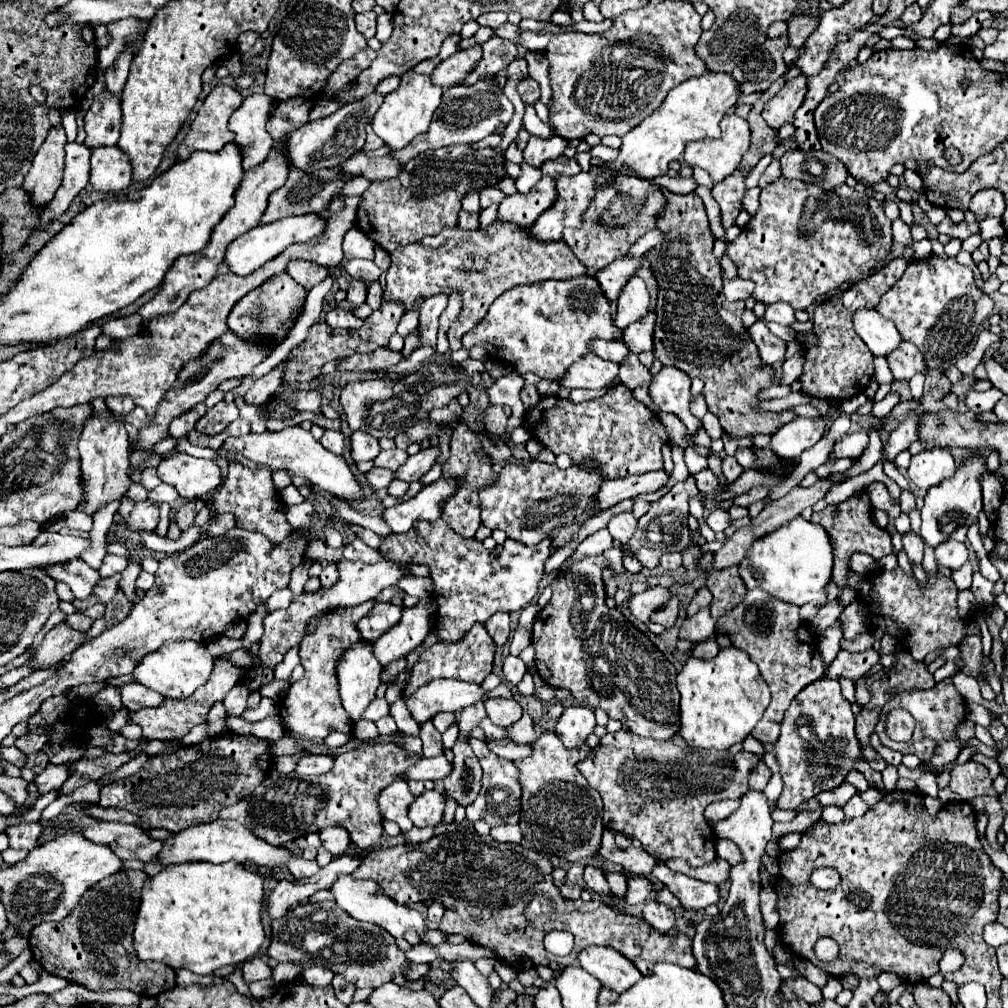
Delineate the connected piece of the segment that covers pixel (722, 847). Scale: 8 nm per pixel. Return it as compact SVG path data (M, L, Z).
M718 840L718 842L716 842L716 854L718 854L718 858L728 860L732 866L738 864L740 860L743 860L743 856L740 856L740 852L738 852L738 848L732 844L732 840Z

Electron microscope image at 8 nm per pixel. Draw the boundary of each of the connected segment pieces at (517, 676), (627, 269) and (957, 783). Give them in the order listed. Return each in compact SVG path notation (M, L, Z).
M510 654L504 658L504 670L502 672L510 684L518 684L522 680L522 676L526 674L526 664L518 656Z
M646 254L638 258L622 256L614 260L612 264L608 264L606 268L602 268L602 272L596 272L596 280L600 282L604 294L608 296L608 300L612 300L612 304L616 304L618 292L622 292L622 288L626 286L626 280L630 280L630 276L638 272L644 260L646 260Z
M966 762L962 766L956 766L950 772L948 786L964 802L970 802L972 798L984 796L984 794L996 796L996 790L992 788L992 778L988 776L986 766L984 764L976 764L976 762Z

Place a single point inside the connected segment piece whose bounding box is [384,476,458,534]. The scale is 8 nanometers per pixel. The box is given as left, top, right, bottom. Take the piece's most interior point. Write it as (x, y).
(427, 505)

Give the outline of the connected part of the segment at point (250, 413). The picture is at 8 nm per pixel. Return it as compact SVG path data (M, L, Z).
M244 394L236 396L234 402L236 402L238 410L240 410L240 416L250 422L250 432L254 432L254 434L268 432L266 424L270 420L270 410L266 406L262 406L262 404L258 404L258 406L256 404L246 404Z

